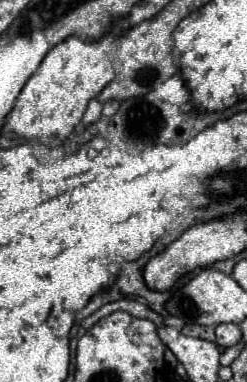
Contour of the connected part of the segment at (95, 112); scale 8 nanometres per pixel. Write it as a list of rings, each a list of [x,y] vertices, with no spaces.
[[[95,98],[95,100],[91,100],[89,102],[89,106],[87,106],[87,110],[85,110],[85,116],[83,116],[83,124],[85,126],[89,126],[89,124],[93,124],[93,122],[97,122],[99,118],[101,118],[101,102]]]

